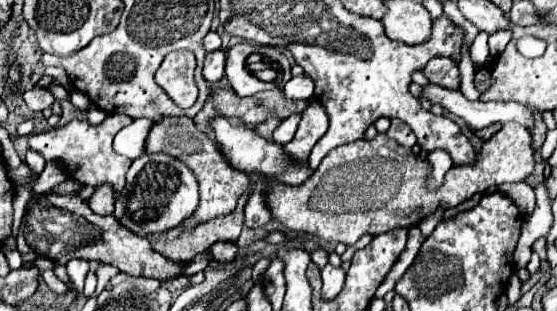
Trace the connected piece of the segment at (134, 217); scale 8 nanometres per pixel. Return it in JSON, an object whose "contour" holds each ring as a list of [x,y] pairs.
{"contour":[[[150,153],[136,159],[126,175],[126,187],[116,201],[114,217],[132,233],[162,233],[180,225],[198,207],[198,181],[180,159],[166,153]]]}

